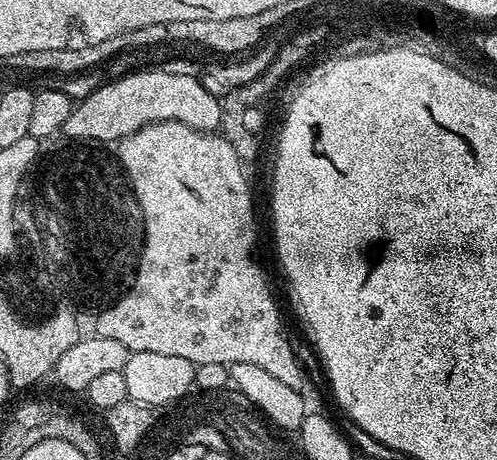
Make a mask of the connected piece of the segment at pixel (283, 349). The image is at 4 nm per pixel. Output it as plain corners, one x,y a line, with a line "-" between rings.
179,121
152,123
146,127
141,127
120,142
125,160
124,168
128,170
129,176
133,176
138,195
141,195
141,203
144,203
145,215
148,216
149,245
148,251
145,253
144,267
141,267
141,276
138,279
136,291
133,291
133,295
129,295
129,298
125,299
125,302
119,304
113,311
109,311
103,317
96,317
96,334
111,337
111,341
119,341
123,345
127,345
127,349
131,353
134,351
167,353
170,357
187,357
187,361
191,361
194,365
205,362
221,362
226,365
235,363
256,365
257,368
264,369
266,373
271,373
271,377
283,381
283,385
291,385
298,389
304,388
305,375
301,372
301,363
297,360
297,355
293,352
288,337
285,336
285,327
281,324
281,311
277,308
277,299
273,296
273,291
269,288
269,283
265,280
260,265
252,259
253,195
249,192
251,183
250,180
245,179
243,168
241,168
238,158
235,157
231,145
221,133
196,131

